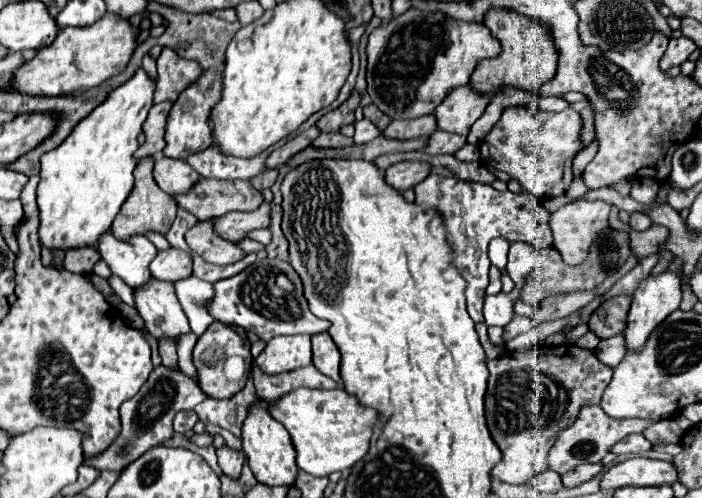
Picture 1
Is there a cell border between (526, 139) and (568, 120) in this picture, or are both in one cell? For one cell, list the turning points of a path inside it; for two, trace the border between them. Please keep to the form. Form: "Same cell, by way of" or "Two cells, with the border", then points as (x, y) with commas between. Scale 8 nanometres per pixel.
Same cell, by way of (550, 137)

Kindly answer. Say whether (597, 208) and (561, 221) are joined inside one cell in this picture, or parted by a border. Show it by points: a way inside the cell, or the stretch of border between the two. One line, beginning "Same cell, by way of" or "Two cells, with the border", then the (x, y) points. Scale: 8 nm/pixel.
Same cell, by way of (578, 215)

